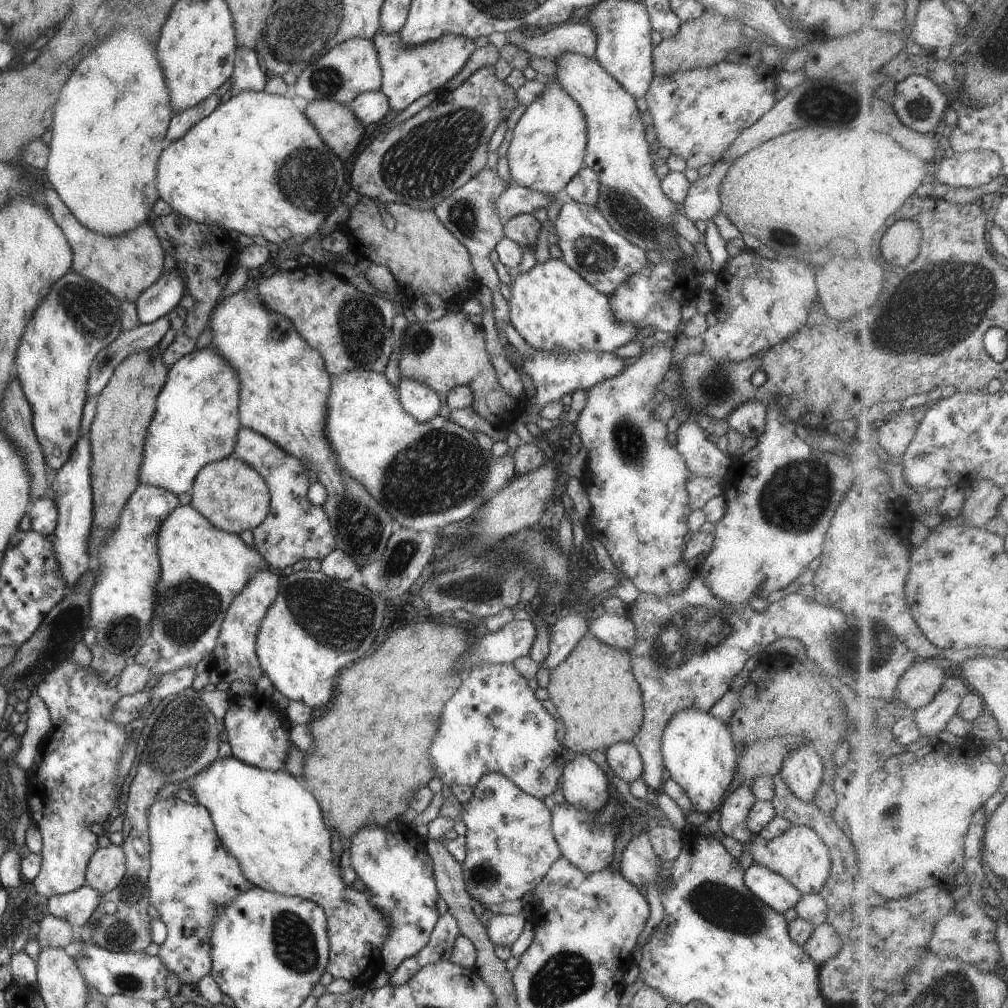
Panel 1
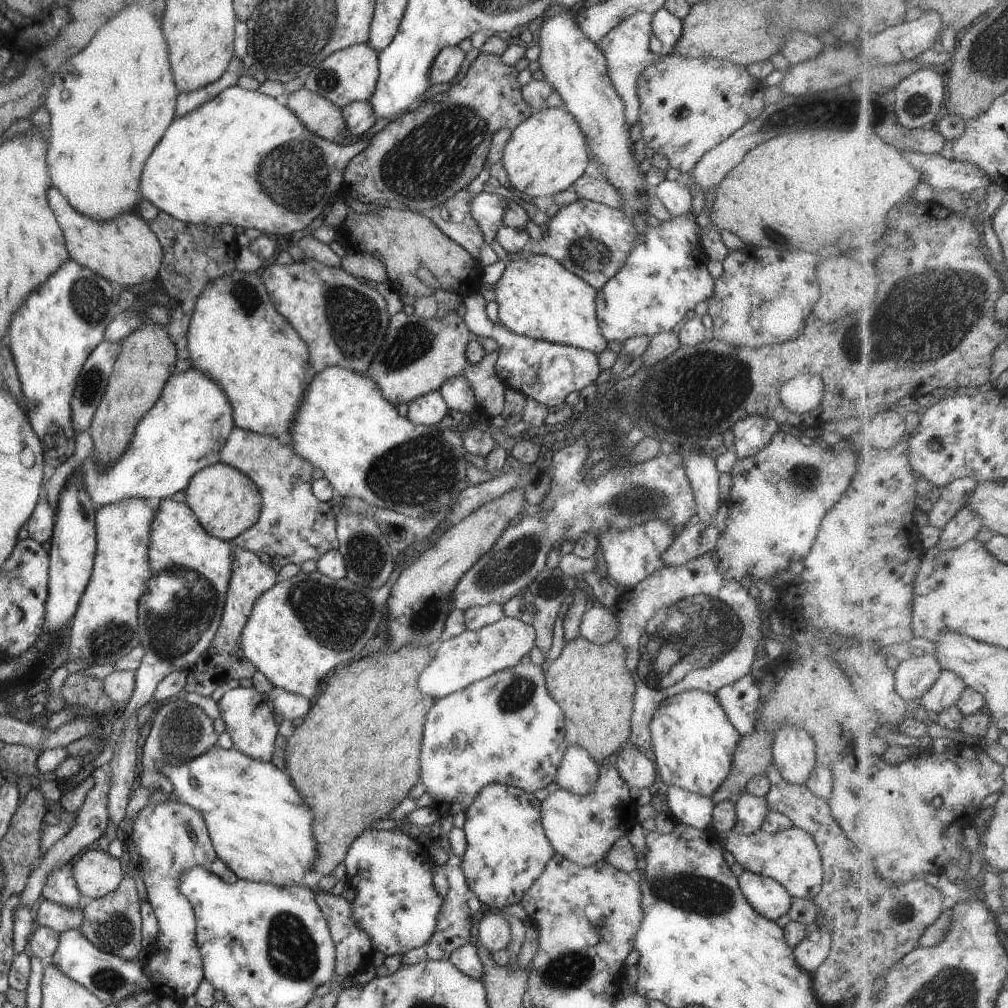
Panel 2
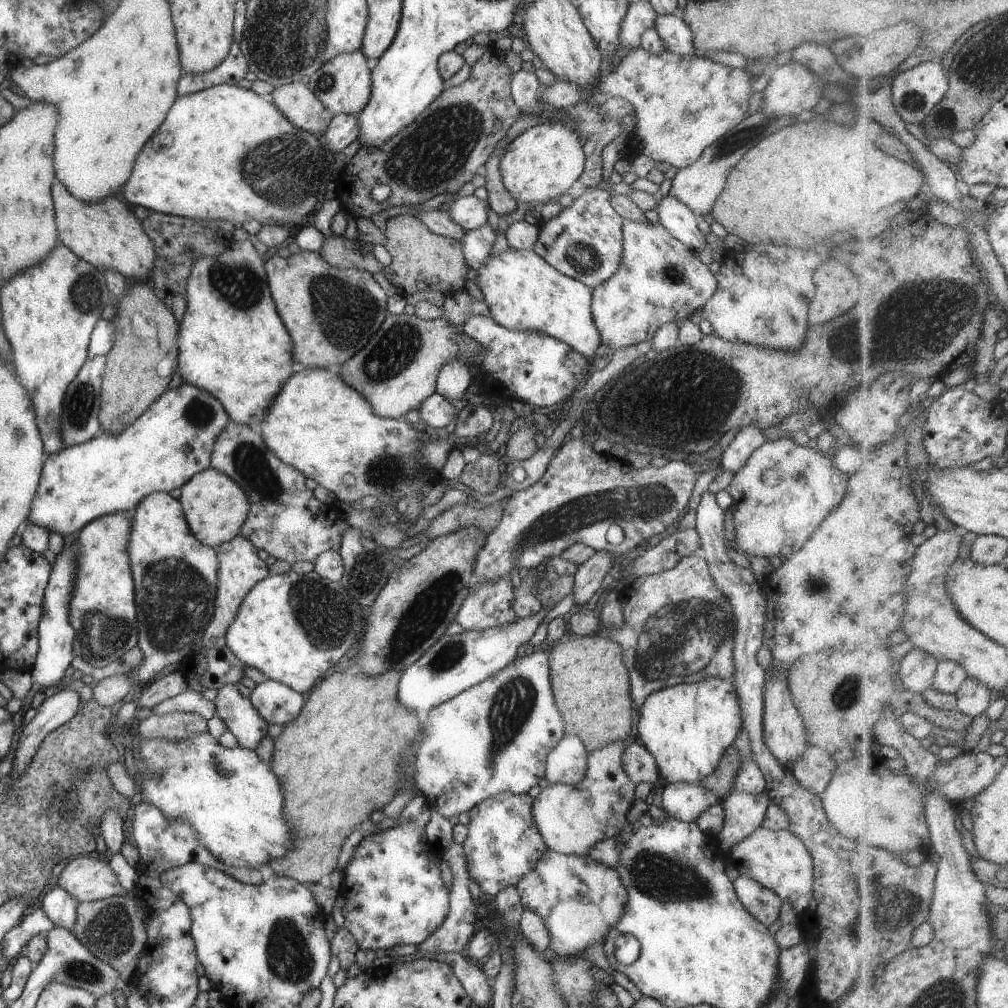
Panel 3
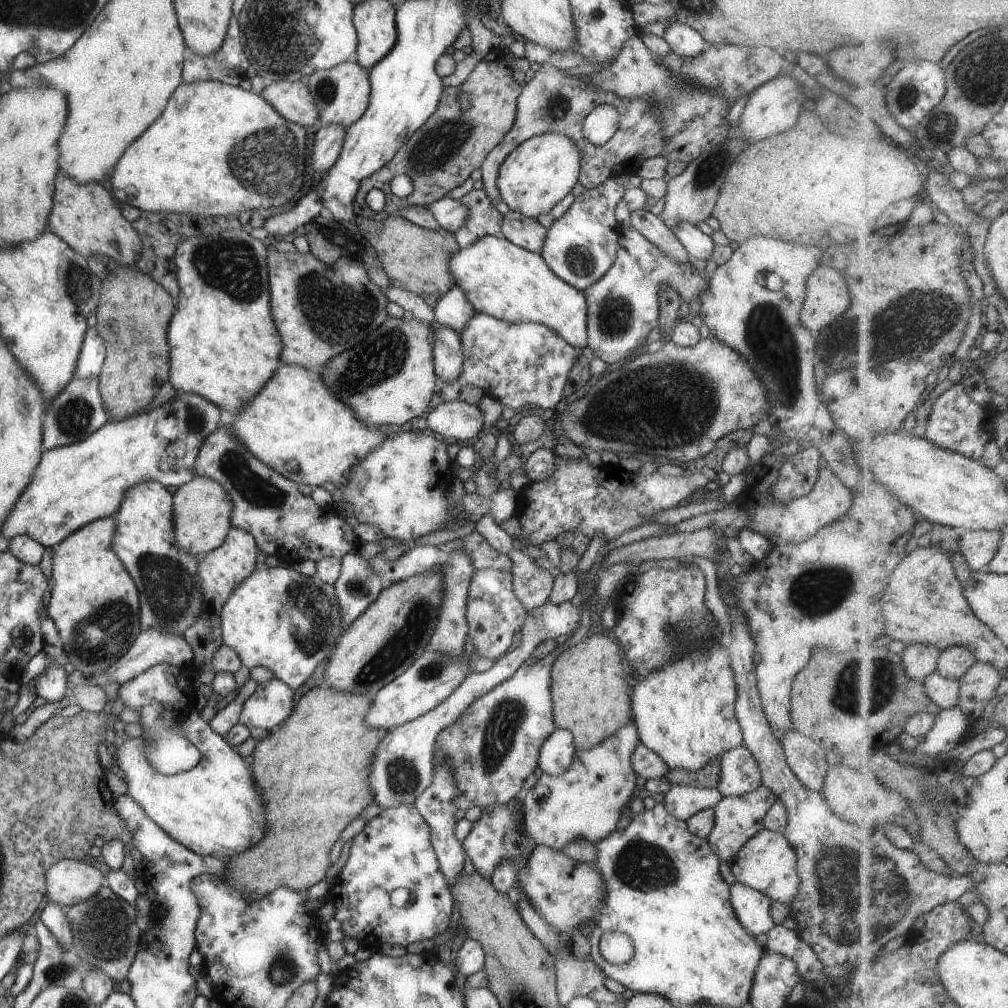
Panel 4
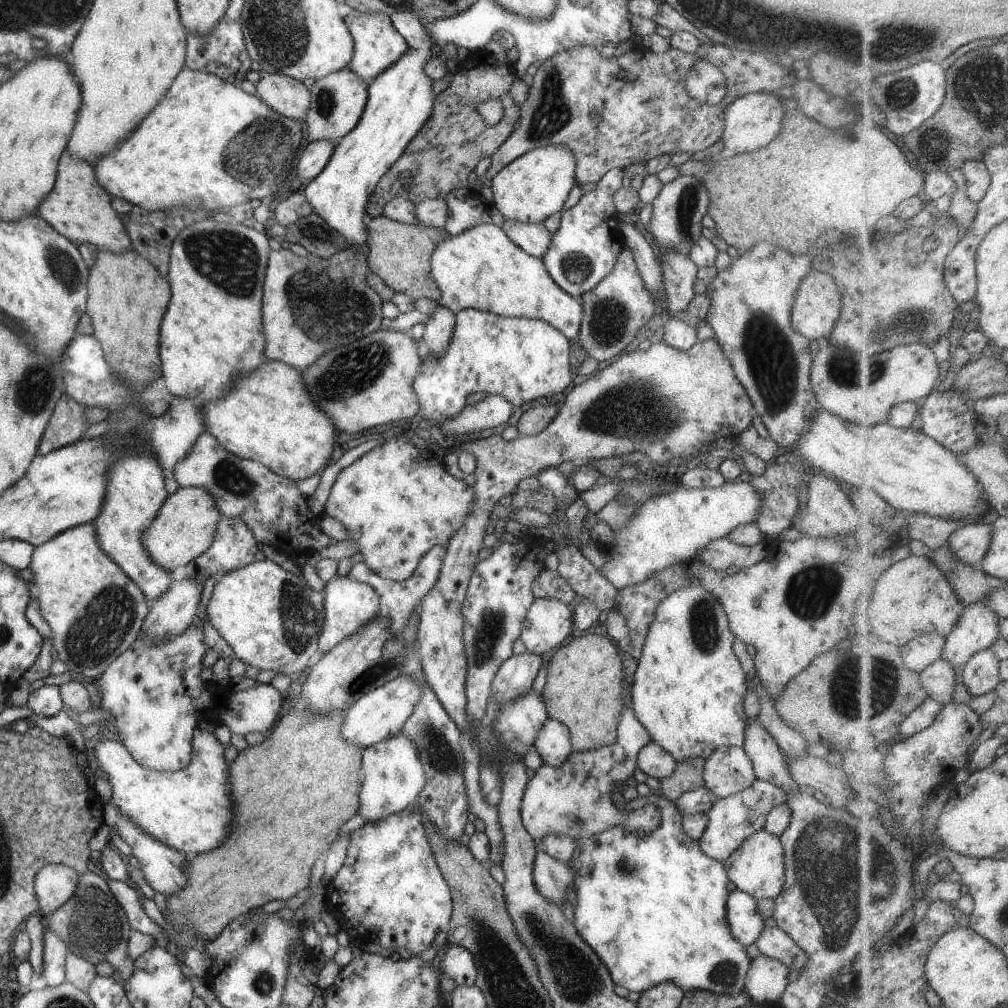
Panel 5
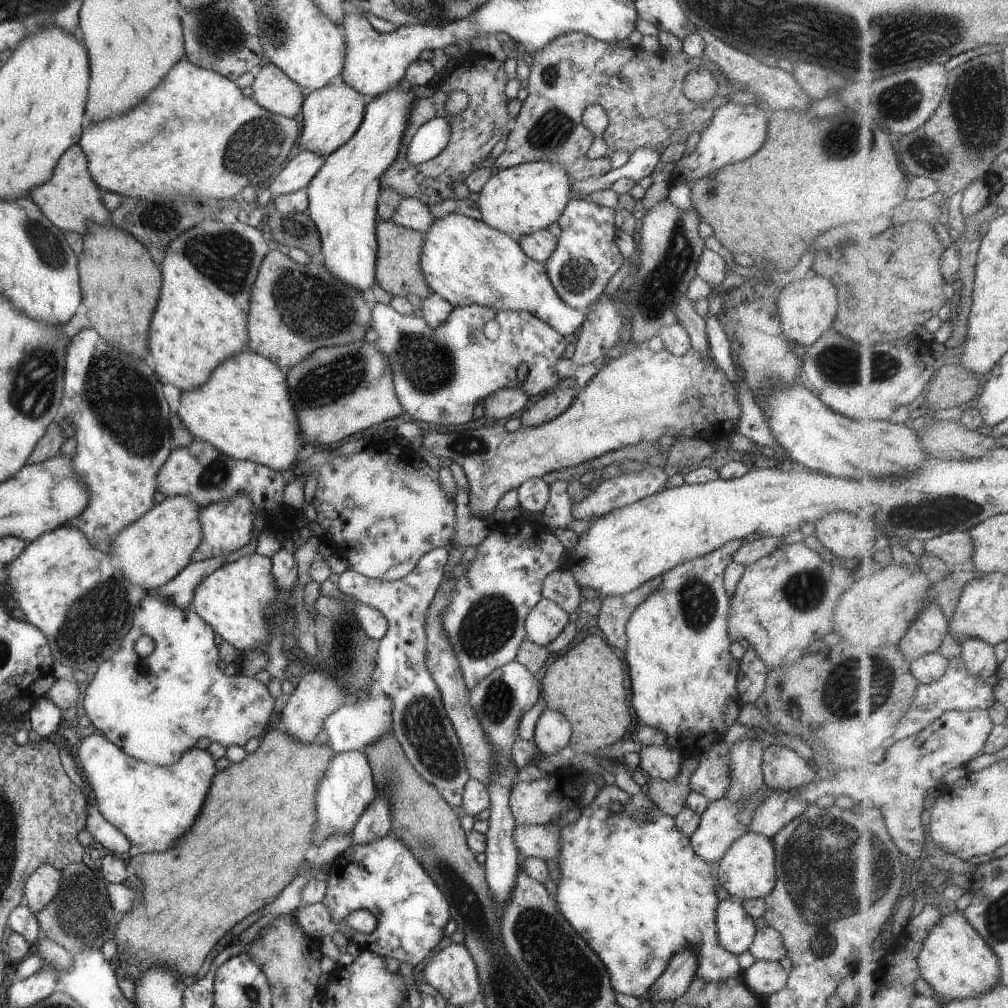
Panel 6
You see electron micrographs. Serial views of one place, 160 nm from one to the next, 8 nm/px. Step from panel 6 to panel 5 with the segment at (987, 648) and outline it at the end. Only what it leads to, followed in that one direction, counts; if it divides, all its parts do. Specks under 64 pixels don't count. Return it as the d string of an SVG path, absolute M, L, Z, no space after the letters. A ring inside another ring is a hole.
M991 649L974 654L964 666L962 682L971 696L995 692L1001 681L1000 660Z

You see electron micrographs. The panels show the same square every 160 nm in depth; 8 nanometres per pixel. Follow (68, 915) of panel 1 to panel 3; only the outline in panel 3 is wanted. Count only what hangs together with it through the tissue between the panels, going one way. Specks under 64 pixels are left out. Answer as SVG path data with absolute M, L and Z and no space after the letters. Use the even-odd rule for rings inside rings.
M35 908L31 913L24 915L23 918L10 928L1 940L1 956L4 961L14 960L23 946L32 936L39 933L46 933L54 924L46 917L42 908Z

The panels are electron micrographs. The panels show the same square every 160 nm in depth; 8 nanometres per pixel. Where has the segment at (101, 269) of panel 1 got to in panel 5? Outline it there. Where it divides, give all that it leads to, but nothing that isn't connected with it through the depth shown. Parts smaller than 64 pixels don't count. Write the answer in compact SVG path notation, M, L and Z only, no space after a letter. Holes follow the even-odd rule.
M64 150L58 158L53 188L36 208L35 214L75 246L89 243L113 254L121 254L131 248L130 240L120 215L111 206L111 196L97 182L92 167Z

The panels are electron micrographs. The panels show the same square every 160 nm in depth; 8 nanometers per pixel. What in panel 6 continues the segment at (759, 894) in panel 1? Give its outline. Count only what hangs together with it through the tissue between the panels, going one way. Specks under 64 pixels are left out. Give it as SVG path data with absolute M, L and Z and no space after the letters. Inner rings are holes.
M735 897L719 901L715 910L715 942L729 954L739 955L747 951L755 935L754 920L743 910L741 901Z

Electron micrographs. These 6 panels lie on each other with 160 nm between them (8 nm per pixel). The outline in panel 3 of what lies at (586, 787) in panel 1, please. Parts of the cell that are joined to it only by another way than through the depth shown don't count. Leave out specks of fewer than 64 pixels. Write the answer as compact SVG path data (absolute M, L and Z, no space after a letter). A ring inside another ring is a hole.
M563 735L547 753L544 778L548 783L577 784L585 774L588 753L575 735Z

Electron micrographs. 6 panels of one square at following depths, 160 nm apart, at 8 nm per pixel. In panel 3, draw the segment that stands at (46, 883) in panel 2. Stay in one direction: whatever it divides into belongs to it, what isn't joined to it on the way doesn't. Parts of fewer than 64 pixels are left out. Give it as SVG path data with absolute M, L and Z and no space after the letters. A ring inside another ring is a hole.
M54 885L41 898L41 908L55 927L68 929L76 919L76 908L79 904L65 889Z

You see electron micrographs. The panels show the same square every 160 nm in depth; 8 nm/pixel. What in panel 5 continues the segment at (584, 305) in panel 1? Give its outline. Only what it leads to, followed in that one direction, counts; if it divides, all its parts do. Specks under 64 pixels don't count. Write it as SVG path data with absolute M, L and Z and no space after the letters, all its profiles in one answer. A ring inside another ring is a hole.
M479 223L455 236L448 236L433 249L429 266L430 275L440 290L438 304L452 313L463 309L477 309L502 317L537 319L559 330L568 340L577 336L582 319L582 304L579 298L561 290L549 276L540 258L523 252L507 238L503 229L494 224Z

